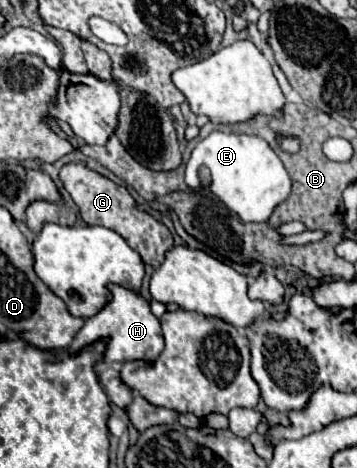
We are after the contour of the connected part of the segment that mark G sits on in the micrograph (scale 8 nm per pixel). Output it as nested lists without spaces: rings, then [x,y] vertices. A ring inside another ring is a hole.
[[[73,161],[73,163],[63,165],[59,171],[59,179],[61,179],[63,187],[67,189],[67,193],[73,197],[73,201],[79,207],[81,217],[87,225],[101,225],[101,227],[113,229],[127,241],[127,245],[133,251],[139,253],[139,257],[145,265],[149,265],[153,269],[157,269],[161,265],[161,261],[165,259],[165,253],[173,247],[171,231],[163,223],[159,223],[155,217],[151,217],[147,211],[137,209],[137,203],[135,203],[133,195],[127,191],[127,187],[113,183],[111,179],[103,177],[101,173],[97,173],[83,161]]]

